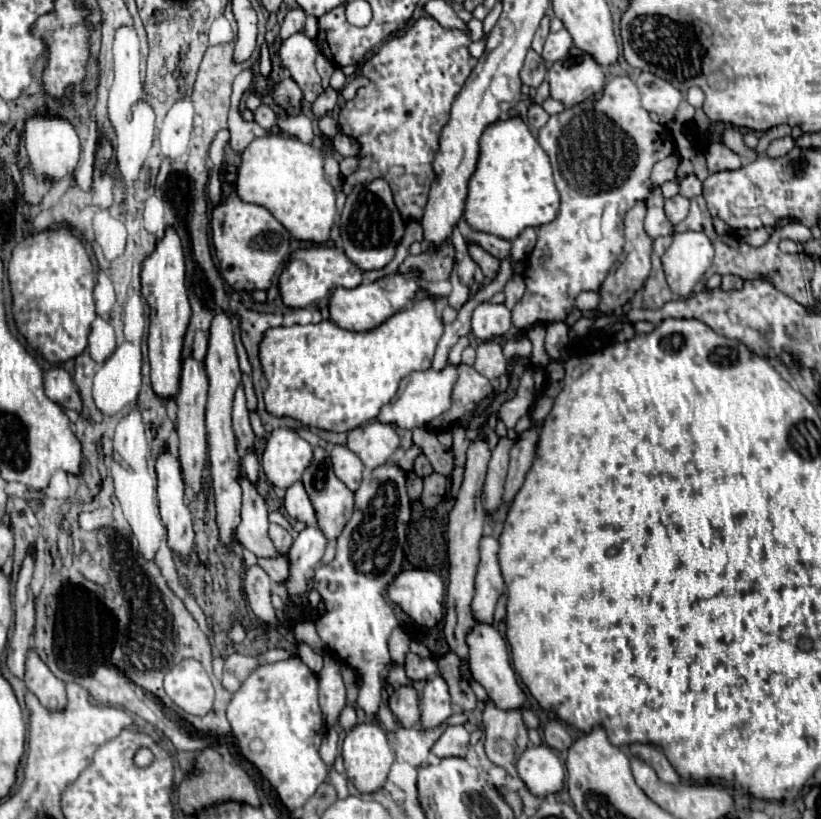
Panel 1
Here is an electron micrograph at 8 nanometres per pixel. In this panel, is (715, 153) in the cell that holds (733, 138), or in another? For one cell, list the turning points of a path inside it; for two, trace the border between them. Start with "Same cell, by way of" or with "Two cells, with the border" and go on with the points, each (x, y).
Two cells, with the border (721, 141), (726, 146), (729, 146), (730, 150), (739, 153), (739, 155), (743, 157), (745, 161)

